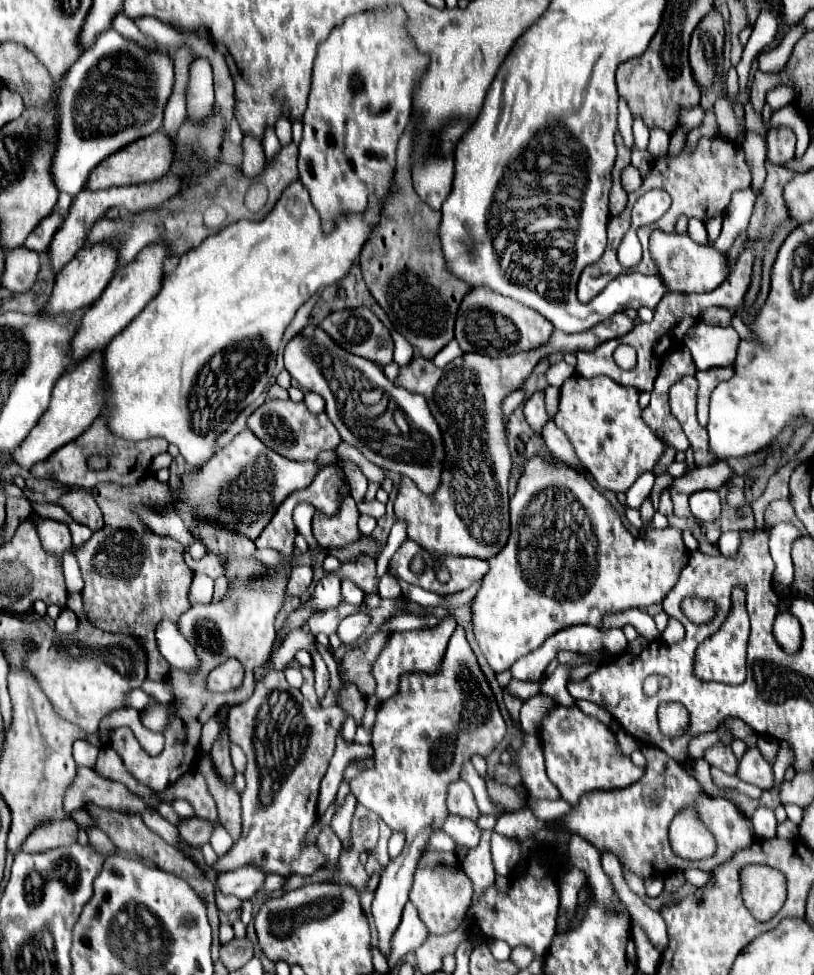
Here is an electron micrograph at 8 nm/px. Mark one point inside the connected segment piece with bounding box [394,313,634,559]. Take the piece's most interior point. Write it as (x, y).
(468, 515)

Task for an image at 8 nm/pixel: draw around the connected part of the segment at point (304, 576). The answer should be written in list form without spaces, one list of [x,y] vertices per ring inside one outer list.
[[[310,565],[292,567],[286,593],[292,595],[292,597],[302,597],[308,591],[310,583],[312,583],[312,569],[310,569]]]

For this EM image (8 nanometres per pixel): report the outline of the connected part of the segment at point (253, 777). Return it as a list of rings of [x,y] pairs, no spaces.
[[[270,659],[262,665],[264,675],[256,681],[254,695],[238,705],[232,707],[228,713],[228,727],[230,727],[230,741],[240,745],[246,753],[248,765],[246,765],[246,789],[240,793],[242,801],[242,835],[240,839],[230,847],[230,851],[224,857],[218,857],[214,865],[208,865],[214,873],[226,873],[234,871],[244,865],[262,867],[266,875],[278,873],[278,875],[312,875],[318,867],[324,865],[322,855],[318,853],[316,845],[306,847],[300,851],[300,843],[308,831],[316,823],[316,799],[318,799],[318,787],[320,781],[328,769],[330,757],[334,753],[334,739],[338,727],[344,723],[344,711],[340,707],[314,707],[308,703],[308,699],[300,693],[300,689],[290,687],[282,675],[282,671],[274,669]]]

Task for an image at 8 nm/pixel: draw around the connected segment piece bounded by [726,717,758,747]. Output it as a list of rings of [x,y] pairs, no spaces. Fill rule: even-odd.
[[[726,717],[730,719],[730,731],[734,731],[734,737],[742,739],[748,747],[756,747],[756,741],[758,741],[758,733],[754,733],[748,725],[744,725],[740,719],[732,719],[732,717]]]

